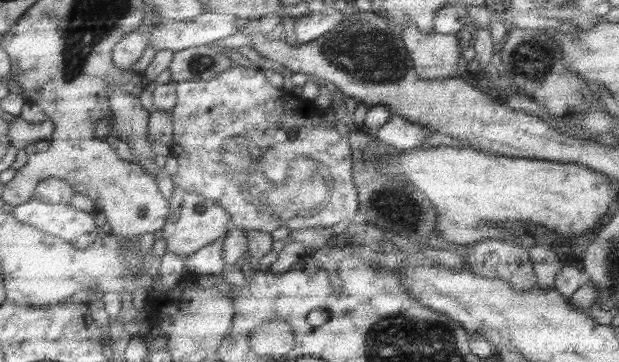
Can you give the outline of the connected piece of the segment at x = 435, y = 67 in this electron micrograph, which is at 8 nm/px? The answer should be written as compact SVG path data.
M415 25L398 30L411 66L424 81L457 76L462 50L453 35L423 34Z

